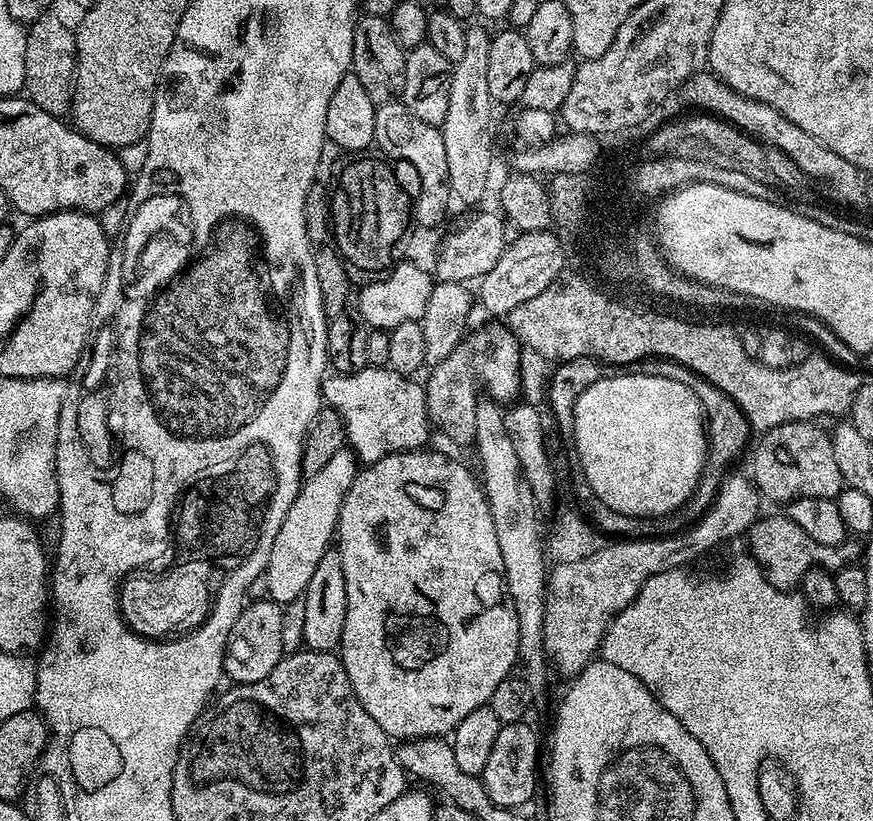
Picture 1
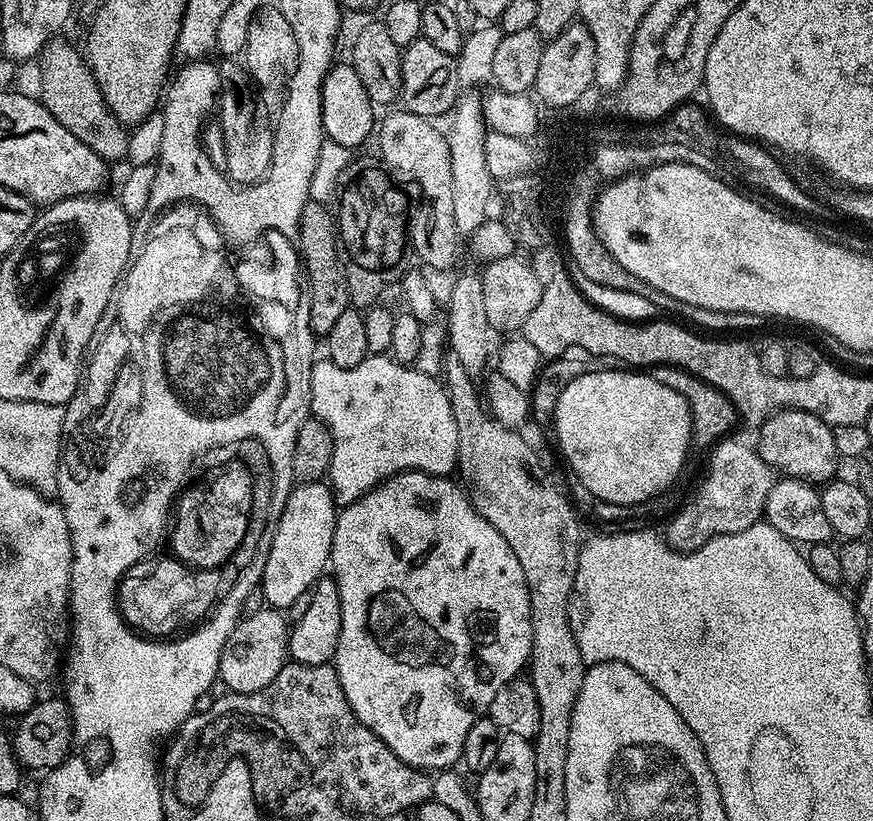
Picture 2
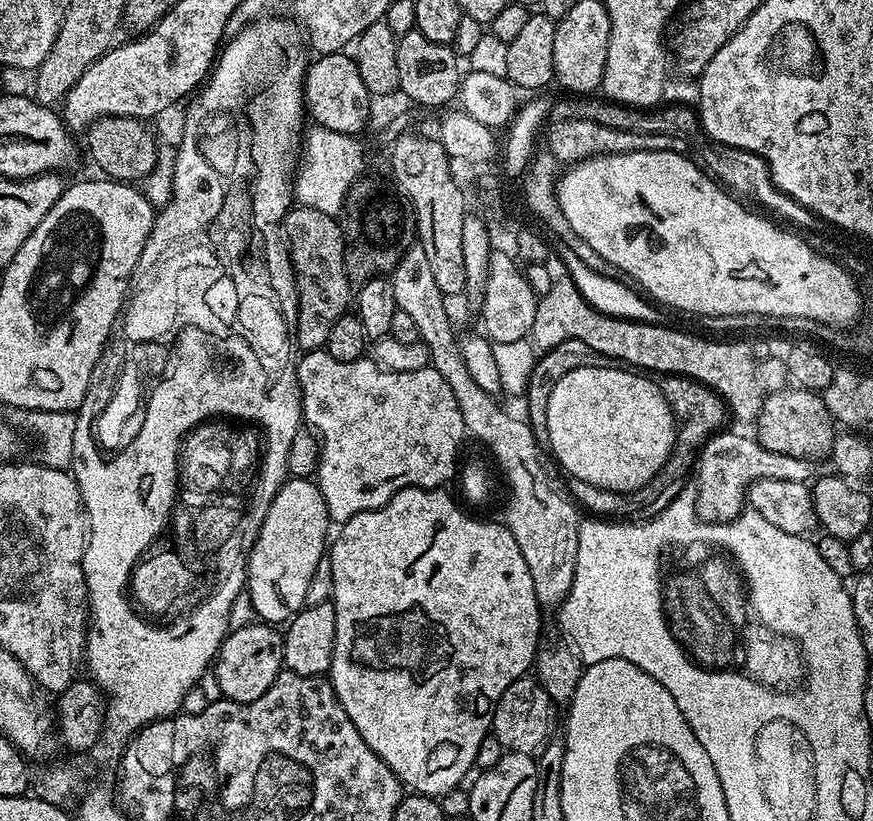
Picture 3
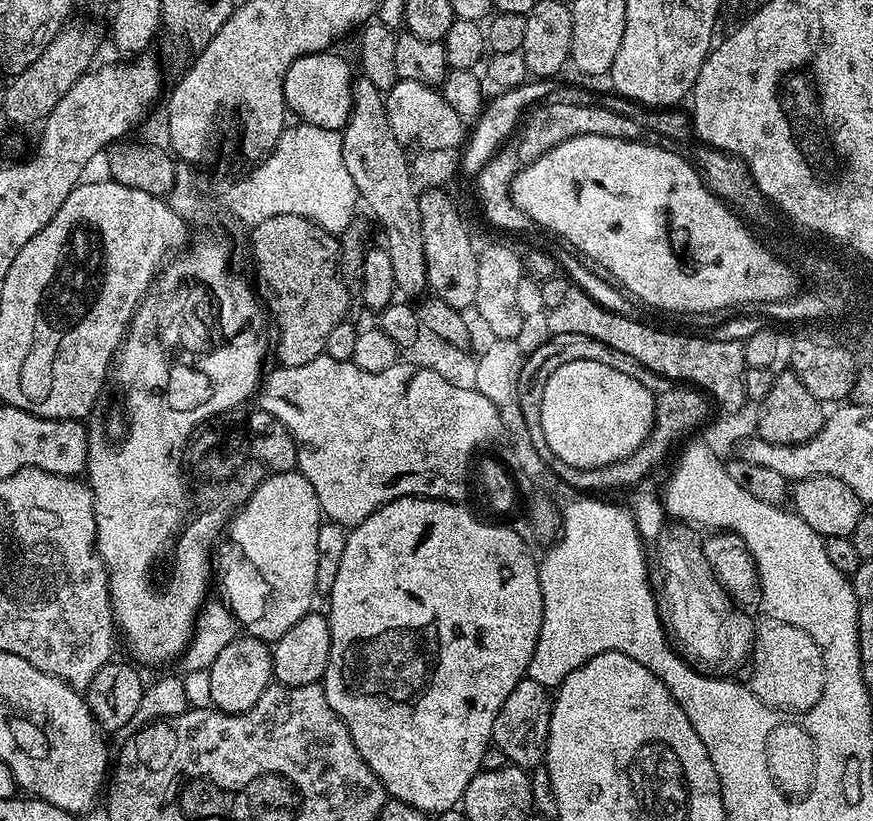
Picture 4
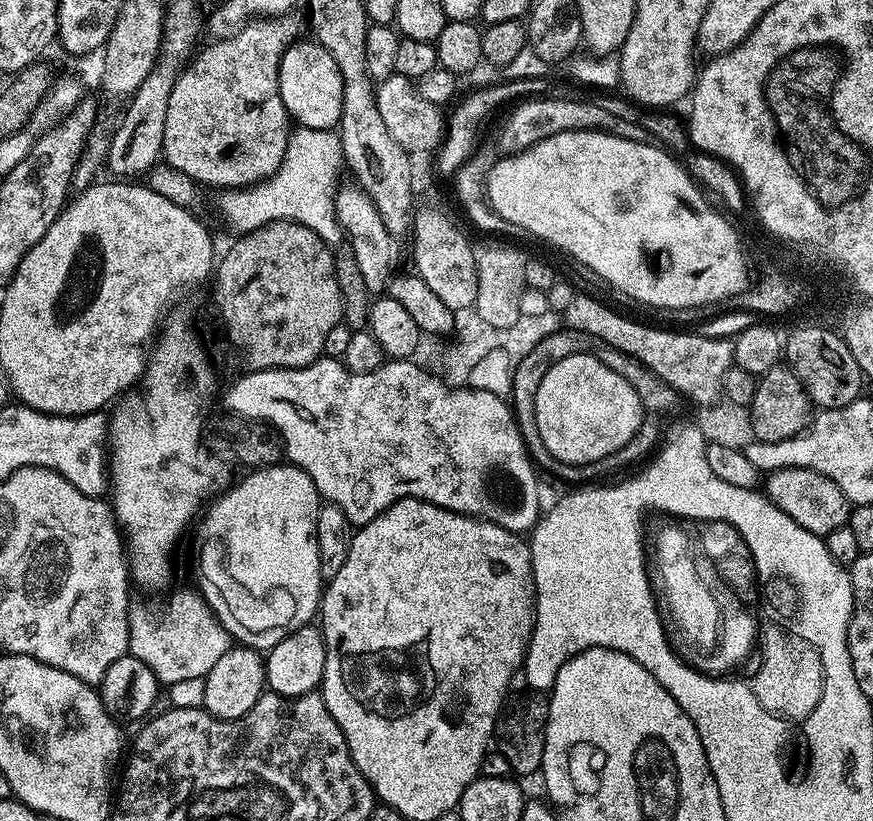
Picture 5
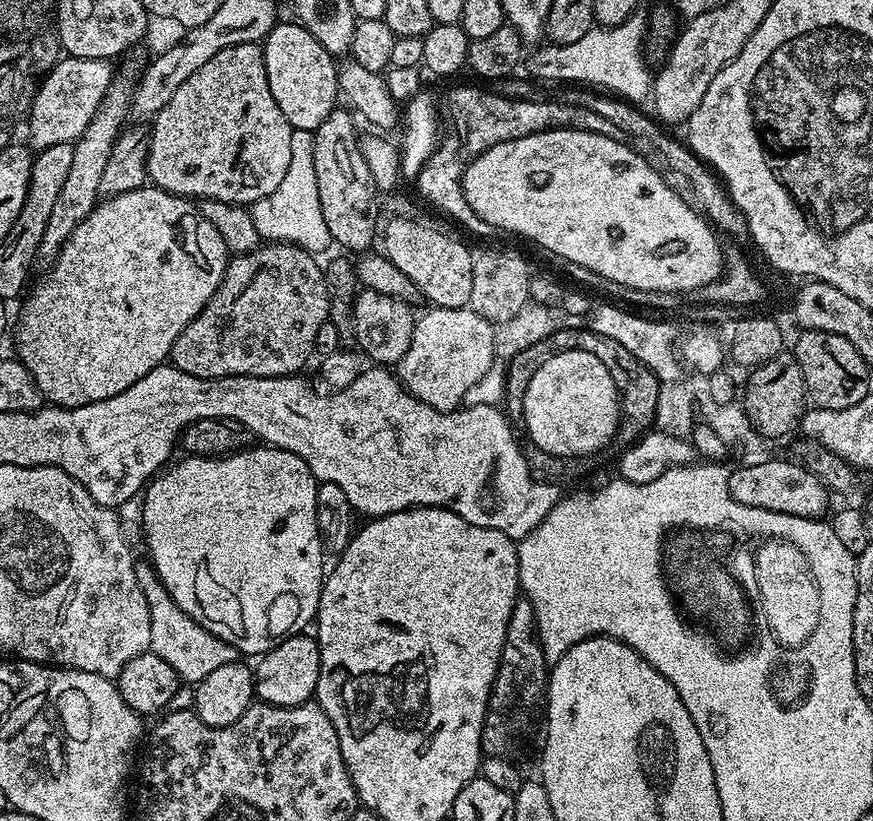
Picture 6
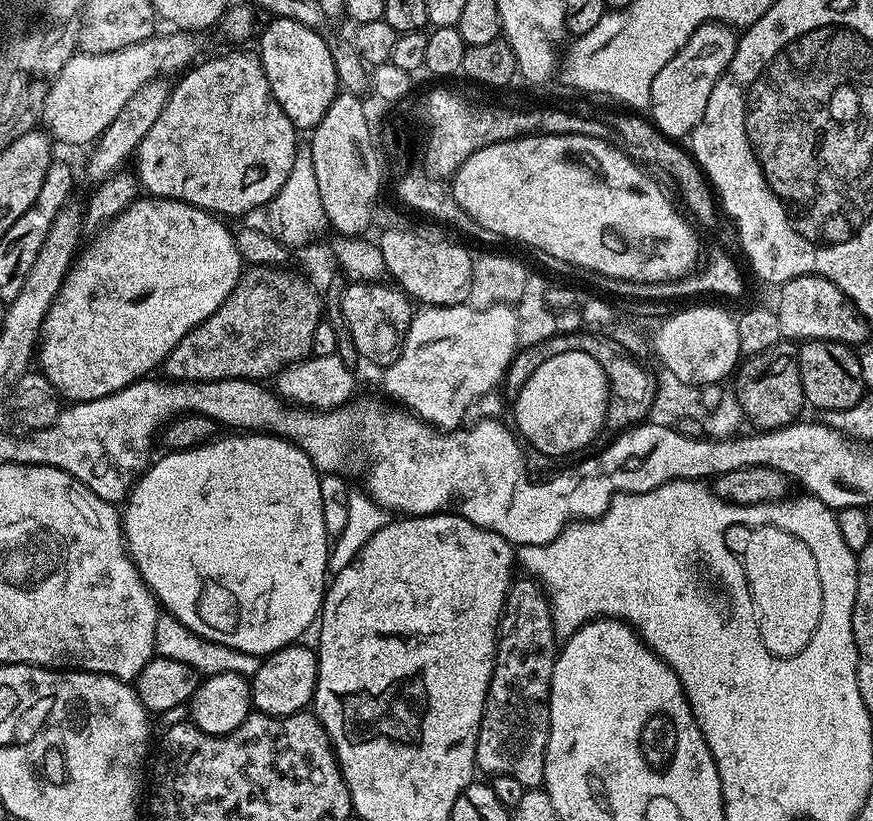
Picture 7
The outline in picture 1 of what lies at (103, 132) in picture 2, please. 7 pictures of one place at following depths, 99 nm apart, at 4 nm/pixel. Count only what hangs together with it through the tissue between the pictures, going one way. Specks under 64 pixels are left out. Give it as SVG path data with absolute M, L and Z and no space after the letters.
M47 12L31 21L27 29L26 78L24 92L27 99L52 116L63 117L71 109L72 89L76 79L75 31L56 14Z

